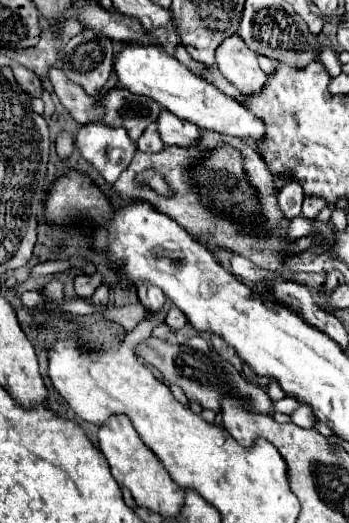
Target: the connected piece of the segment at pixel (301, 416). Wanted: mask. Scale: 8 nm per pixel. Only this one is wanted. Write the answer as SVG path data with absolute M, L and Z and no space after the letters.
M299 407L297 411L293 411L289 417L291 417L291 421L293 421L295 425L299 425L299 427L305 427L305 429L311 429L311 427L315 427L315 423L317 423L317 417L315 417L315 413L313 413L313 411L301 411L301 407Z

